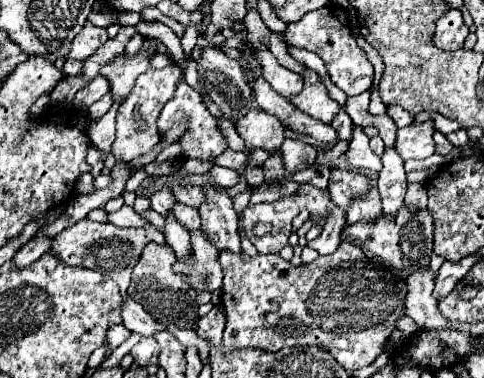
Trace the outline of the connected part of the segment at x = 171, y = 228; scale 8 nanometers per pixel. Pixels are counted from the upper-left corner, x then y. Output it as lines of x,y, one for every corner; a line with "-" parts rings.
173,215
167,217
165,239
173,247
179,261
189,261
191,259
191,235
187,233
187,229
183,229
183,225
175,223

